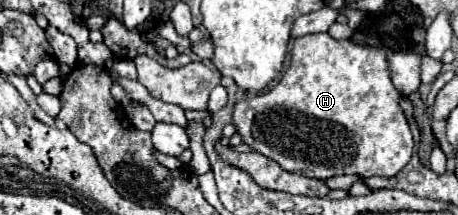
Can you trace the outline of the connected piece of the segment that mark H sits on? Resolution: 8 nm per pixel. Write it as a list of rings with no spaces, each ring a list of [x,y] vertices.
[[[328,32],[306,34],[302,38],[296,38],[294,46],[292,46],[292,64],[286,70],[286,74],[282,76],[282,80],[270,92],[258,94],[252,100],[238,102],[236,108],[234,108],[234,126],[236,126],[238,134],[242,136],[242,140],[252,150],[264,154],[266,158],[272,158],[274,162],[278,162],[288,172],[302,172],[304,176],[318,178],[318,180],[328,180],[328,178],[340,176],[340,174],[358,174],[358,176],[364,176],[364,178],[368,178],[368,176],[386,176],[386,178],[390,178],[390,176],[398,174],[410,162],[412,148],[414,148],[406,116],[404,116],[404,112],[398,104],[398,90],[392,86],[392,80],[390,80],[390,74],[388,74],[386,50],[384,48],[372,48],[372,46],[360,46],[360,44],[354,44],[352,40],[334,40]]]

